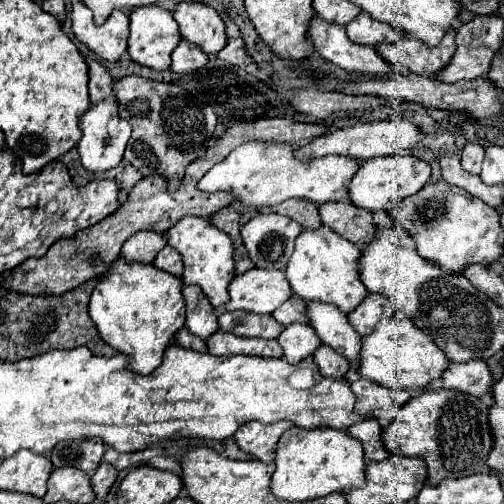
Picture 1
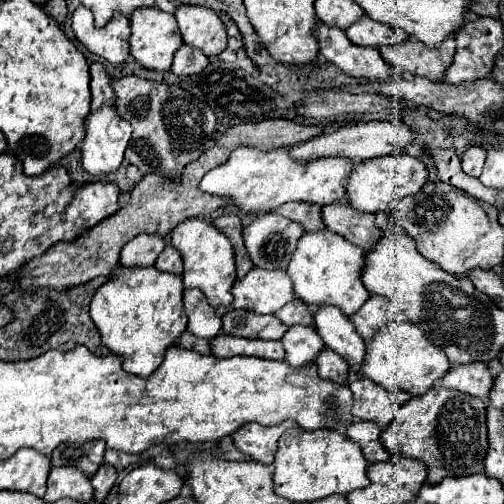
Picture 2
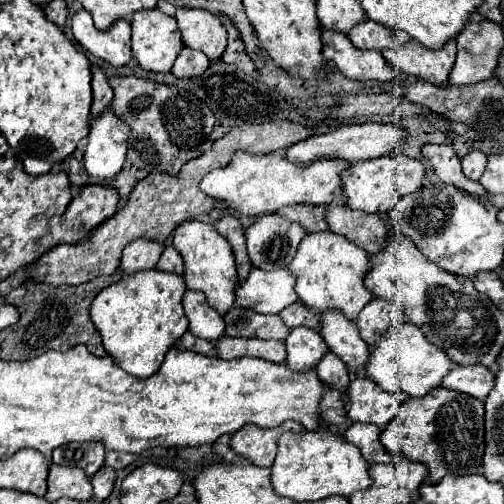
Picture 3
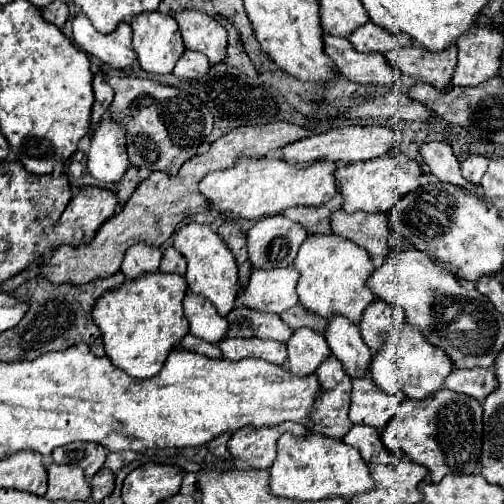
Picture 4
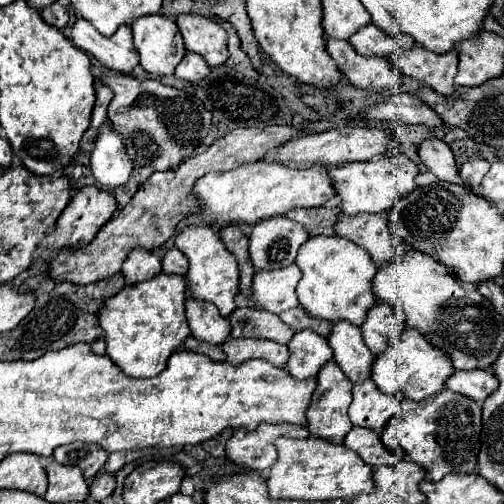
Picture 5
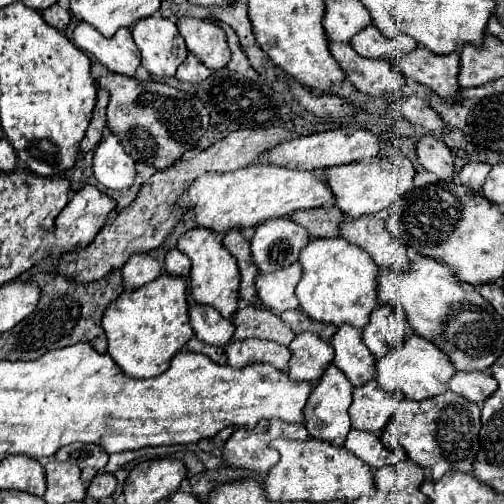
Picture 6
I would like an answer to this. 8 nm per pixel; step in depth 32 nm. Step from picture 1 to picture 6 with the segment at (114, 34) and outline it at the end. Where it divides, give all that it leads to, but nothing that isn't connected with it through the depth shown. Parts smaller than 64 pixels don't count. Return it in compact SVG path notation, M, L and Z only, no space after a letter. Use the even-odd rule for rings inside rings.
M80 22L74 30L74 42L80 50L92 54L112 72L134 76L140 66L140 50L136 48L128 28L120 28L114 38L104 38L96 28Z

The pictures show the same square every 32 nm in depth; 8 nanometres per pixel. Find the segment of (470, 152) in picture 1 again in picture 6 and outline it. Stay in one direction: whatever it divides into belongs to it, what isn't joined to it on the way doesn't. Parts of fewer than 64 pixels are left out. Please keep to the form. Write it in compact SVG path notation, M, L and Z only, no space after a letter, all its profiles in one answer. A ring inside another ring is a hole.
M470 162L470 164L466 164L466 166L460 170L460 174L458 174L460 184L464 184L464 186L466 186L468 190L472 190L472 192L480 192L490 170L492 170L490 164Z

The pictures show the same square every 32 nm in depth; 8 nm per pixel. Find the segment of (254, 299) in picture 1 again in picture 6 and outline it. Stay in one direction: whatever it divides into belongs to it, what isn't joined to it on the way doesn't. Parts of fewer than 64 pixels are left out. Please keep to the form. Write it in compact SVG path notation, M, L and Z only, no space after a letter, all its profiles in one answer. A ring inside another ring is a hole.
M298 262L284 268L282 272L274 272L274 274L268 274L268 276L260 274L258 280L256 280L256 290L258 290L258 296L262 300L262 306L268 308L274 314L282 314L284 310L298 308L298 298L294 294L294 288L300 282L300 278L302 278L302 264L298 264Z

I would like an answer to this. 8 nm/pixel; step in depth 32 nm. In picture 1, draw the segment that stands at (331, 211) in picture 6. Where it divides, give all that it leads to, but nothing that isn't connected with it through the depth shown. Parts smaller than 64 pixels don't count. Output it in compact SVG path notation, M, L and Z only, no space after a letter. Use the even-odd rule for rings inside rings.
M286 200L284 204L278 204L276 208L262 208L262 212L276 212L282 216L288 216L292 220L298 220L302 224L302 228L320 228L320 214L318 214L318 206L306 200Z

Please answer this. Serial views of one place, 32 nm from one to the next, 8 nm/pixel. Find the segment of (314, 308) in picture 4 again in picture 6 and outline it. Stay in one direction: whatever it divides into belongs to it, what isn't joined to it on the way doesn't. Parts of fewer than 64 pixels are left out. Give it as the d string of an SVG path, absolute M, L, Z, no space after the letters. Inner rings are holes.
M344 238L310 240L304 252L300 252L300 264L304 274L296 286L296 296L300 300L300 310L308 318L334 326L350 324L358 330L368 324L372 310L378 306L378 266L368 252L348 244Z

